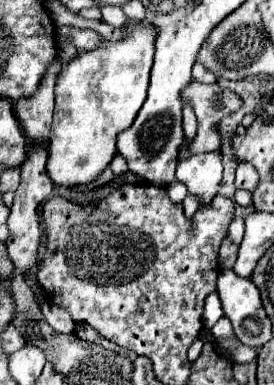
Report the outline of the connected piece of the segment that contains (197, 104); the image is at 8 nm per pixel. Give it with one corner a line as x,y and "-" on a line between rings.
192,82
192,86
184,92
184,100
190,100
194,106
198,130
192,142
181,146
178,160
186,160
188,156
200,152
222,152
218,126
226,116
240,110
244,100
230,90
216,90
216,86
200,86
196,82

